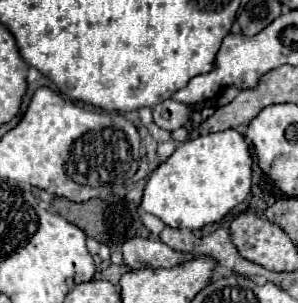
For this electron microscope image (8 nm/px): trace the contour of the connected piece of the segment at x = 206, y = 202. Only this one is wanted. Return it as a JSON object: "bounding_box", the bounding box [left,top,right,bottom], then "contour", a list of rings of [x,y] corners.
{"bounding_box":[141,128,253,230],"contour":[[[233,128],[191,138],[147,180],[141,208],[161,218],[171,228],[199,230],[205,224],[223,220],[251,190],[253,156],[245,136]]]}

